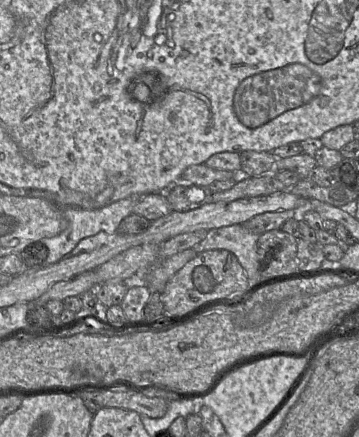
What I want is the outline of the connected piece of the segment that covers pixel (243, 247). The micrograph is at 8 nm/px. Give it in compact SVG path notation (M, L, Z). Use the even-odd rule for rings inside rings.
M242 224L224 226L209 230L205 238L193 249L197 254L215 249L231 252L237 257L251 284L261 278L257 253L259 236L247 230Z

